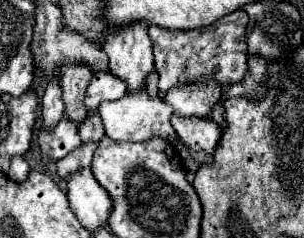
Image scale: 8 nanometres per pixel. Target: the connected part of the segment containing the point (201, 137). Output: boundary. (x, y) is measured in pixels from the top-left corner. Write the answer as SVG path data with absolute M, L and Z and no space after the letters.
M171 117L171 125L177 131L179 139L183 143L187 143L189 147L193 147L193 151L203 149L205 153L213 155L213 149L219 143L221 137L221 127L205 117L205 121L201 121L201 117Z

